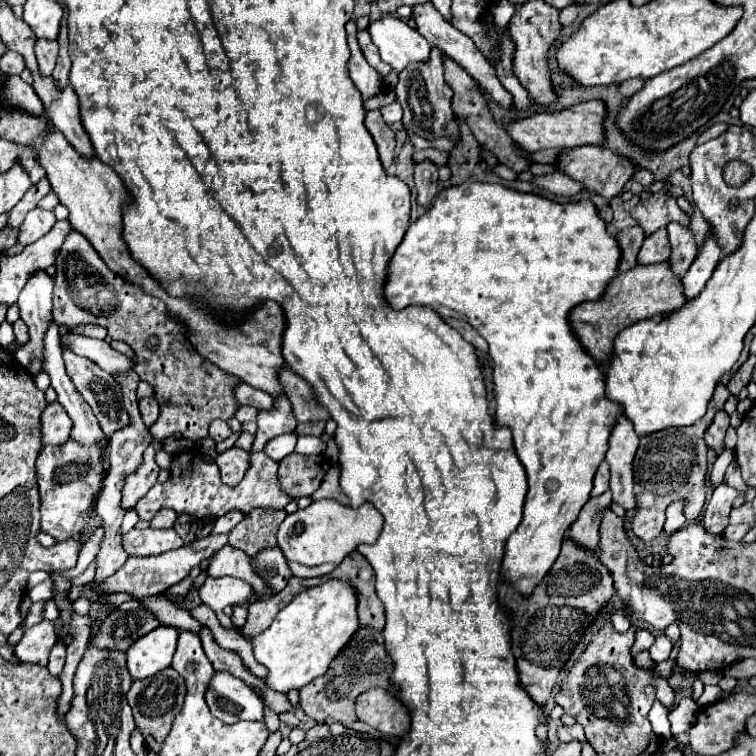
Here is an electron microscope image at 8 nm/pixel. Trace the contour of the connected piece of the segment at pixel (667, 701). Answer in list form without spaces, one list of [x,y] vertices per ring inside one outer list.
[[[655,675],[655,677],[653,677],[653,685],[655,685],[655,691],[657,691],[657,699],[659,699],[667,709],[671,709],[675,693],[673,693],[673,689],[669,687],[667,679],[663,679],[661,675]]]

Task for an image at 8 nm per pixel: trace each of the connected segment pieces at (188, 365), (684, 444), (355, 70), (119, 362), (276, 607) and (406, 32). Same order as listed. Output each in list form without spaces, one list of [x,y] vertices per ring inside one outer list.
[[[69,233],[57,255],[55,267],[53,321],[57,325],[67,325],[69,329],[95,323],[105,327],[111,339],[129,343],[137,359],[135,373],[153,385],[155,399],[161,405],[159,419],[149,427],[153,441],[143,453],[143,465],[127,479],[123,489],[123,507],[133,509],[133,505],[157,483],[159,465],[155,463],[155,453],[163,449],[163,441],[173,433],[181,433],[191,441],[205,439],[207,427],[213,419],[227,421],[233,417],[235,409],[239,407],[233,397],[233,387],[239,383],[239,379],[203,359],[185,339],[183,327],[167,315],[167,309],[159,299],[147,297],[139,287],[123,287],[123,279],[103,263],[99,253],[89,241],[85,241],[81,233]]]
[[[717,385],[709,409],[701,421],[693,423],[685,429],[665,429],[657,433],[649,433],[641,437],[641,445],[637,449],[635,461],[633,461],[633,473],[635,473],[635,497],[637,497],[637,513],[633,517],[633,533],[641,537],[645,543],[653,541],[661,531],[665,523],[665,509],[669,503],[677,499],[687,499],[685,513],[689,517],[689,511],[701,513],[705,505],[705,481],[707,481],[707,445],[703,441],[703,433],[711,425],[717,411],[723,409],[727,397],[731,393],[725,385]]]
[[[349,21],[345,25],[347,29],[347,41],[349,41],[349,49],[351,49],[351,59],[349,59],[349,75],[351,75],[351,81],[353,85],[357,87],[357,91],[361,93],[363,99],[369,99],[369,97],[375,97],[381,91],[383,87],[383,77],[365,61],[363,53],[361,53],[361,47],[357,43],[357,25],[355,21]]]
[[[65,333],[61,337],[63,345],[69,345],[77,355],[89,357],[91,361],[97,361],[97,365],[101,365],[101,369],[105,369],[107,373],[121,373],[121,369],[133,369],[135,361],[119,351],[115,351],[107,341],[99,341],[99,339],[91,339],[85,335],[75,335],[75,333]]]
[[[291,577],[287,587],[283,591],[279,591],[275,597],[271,599],[263,599],[263,601],[253,601],[249,607],[249,615],[247,615],[247,623],[241,627],[243,637],[251,639],[255,635],[259,635],[261,631],[265,631],[271,621],[275,619],[275,615],[293,599],[295,593],[303,591],[305,587],[311,585],[311,579],[299,579],[299,577]]]
[[[385,16],[370,22],[368,31],[381,51],[381,59],[395,71],[405,69],[409,63],[429,61],[429,43],[403,19]]]

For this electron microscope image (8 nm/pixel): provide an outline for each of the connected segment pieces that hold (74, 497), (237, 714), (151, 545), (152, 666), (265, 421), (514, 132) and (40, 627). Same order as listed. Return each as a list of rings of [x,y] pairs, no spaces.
[[[71,439],[65,445],[41,449],[37,457],[37,485],[41,493],[41,531],[49,533],[55,541],[71,539],[89,525],[89,505],[93,505],[93,497],[97,497],[97,489],[101,489],[101,457],[97,457],[97,449],[85,449],[85,445],[77,445],[77,441]]]
[[[215,673],[205,699],[211,713],[223,723],[263,721],[265,717],[265,705],[261,697],[241,679],[229,673]]]
[[[131,529],[129,533],[123,535],[121,545],[127,555],[149,557],[149,555],[159,555],[159,553],[177,549],[183,545],[183,541],[175,529],[165,529],[165,531]]]
[[[159,625],[149,633],[149,637],[141,637],[129,647],[127,653],[127,669],[133,679],[153,677],[161,669],[171,665],[175,647],[177,647],[177,629]]]
[[[281,393],[277,397],[273,397],[273,409],[269,411],[259,411],[257,415],[257,433],[255,433],[255,443],[253,443],[253,451],[261,451],[265,447],[265,443],[277,435],[283,433],[291,433],[297,425],[293,413],[291,413],[291,403],[289,399]]]
[[[585,101],[563,111],[535,113],[527,119],[515,121],[511,127],[507,127],[507,133],[513,141],[517,141],[529,153],[541,151],[541,149],[571,149],[579,145],[603,145],[605,117],[607,117],[607,107],[603,101]]]
[[[41,621],[23,633],[21,641],[15,647],[15,655],[23,663],[47,665],[49,651],[55,639],[57,639],[57,633],[53,629],[53,621]]]

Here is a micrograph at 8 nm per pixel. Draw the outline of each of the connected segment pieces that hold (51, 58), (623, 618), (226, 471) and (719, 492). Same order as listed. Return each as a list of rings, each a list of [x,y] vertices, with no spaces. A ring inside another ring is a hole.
[[[37,39],[35,43],[35,55],[37,55],[37,63],[39,63],[39,71],[43,77],[49,77],[51,71],[55,69],[55,59],[57,59],[57,41],[45,41],[45,39]]]
[[[622,609],[616,610],[612,613],[611,622],[613,623],[615,630],[621,633],[626,632],[631,626],[631,621],[629,616]]]
[[[231,447],[231,449],[223,451],[221,455],[217,455],[215,463],[221,469],[223,483],[237,485],[245,477],[245,471],[249,467],[249,453],[239,447]]]
[[[721,483],[715,491],[711,501],[705,505],[703,511],[703,525],[709,533],[723,533],[729,525],[729,511],[733,507],[733,499],[737,497],[737,491]]]

